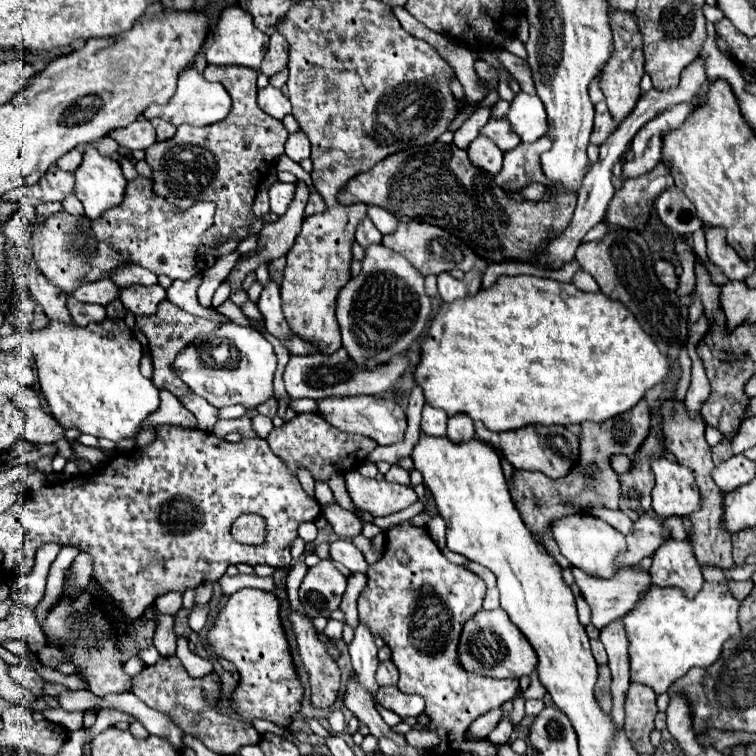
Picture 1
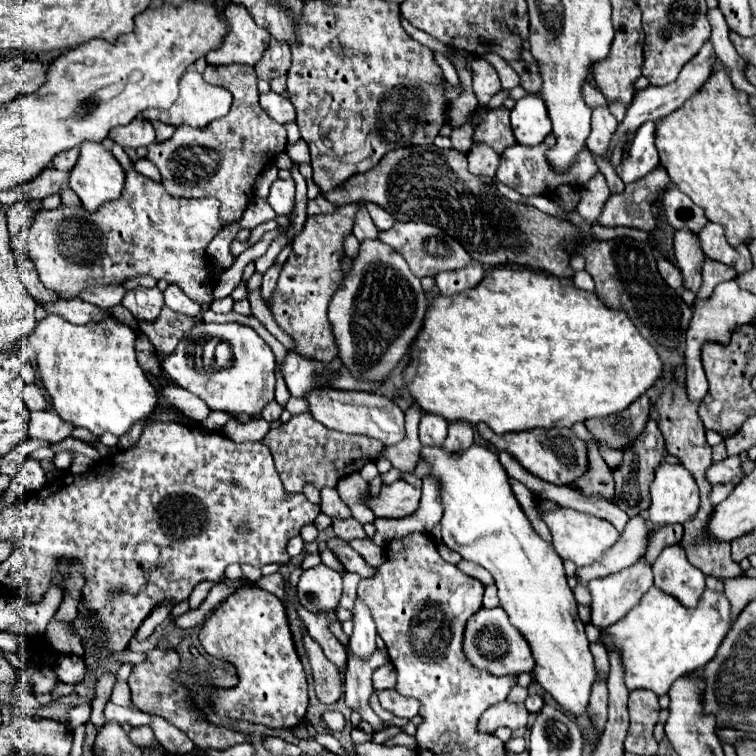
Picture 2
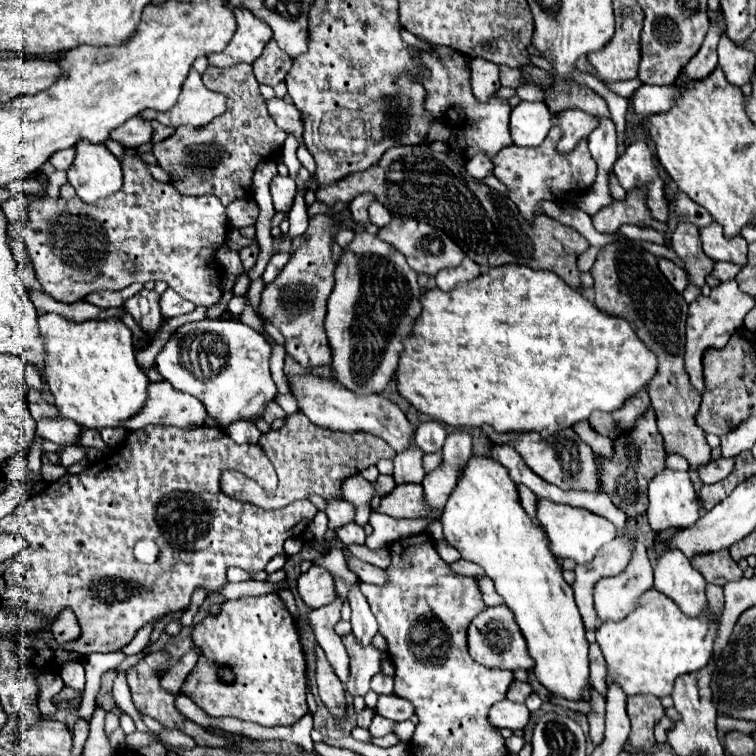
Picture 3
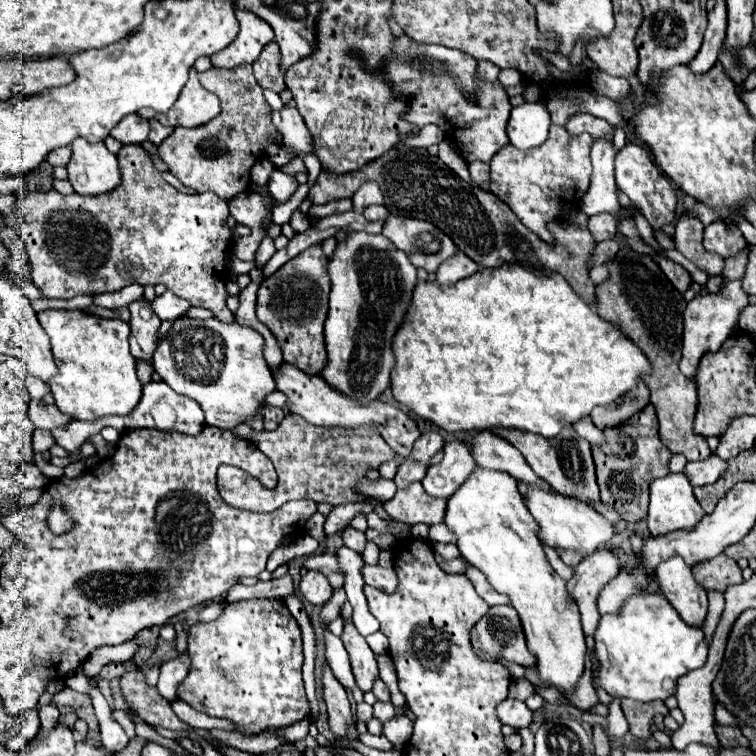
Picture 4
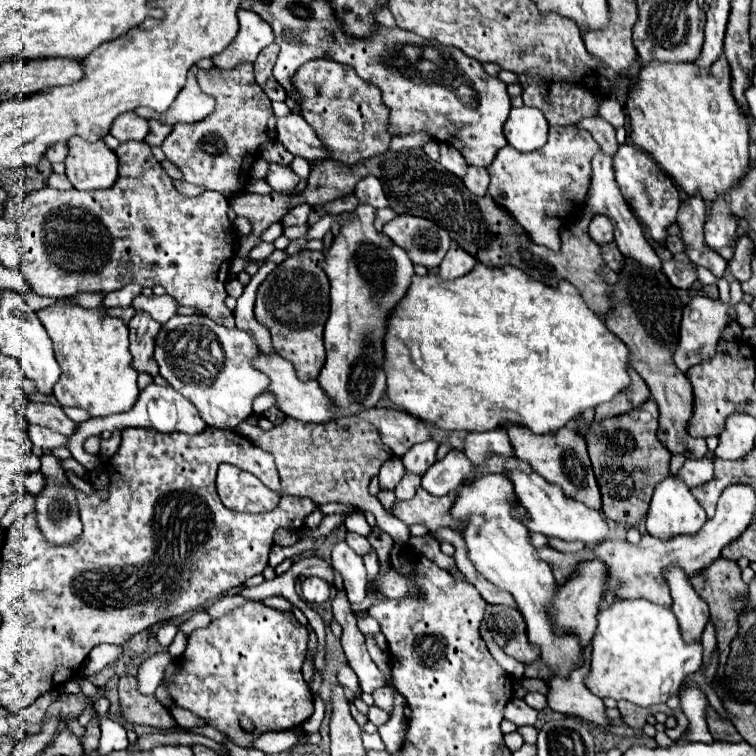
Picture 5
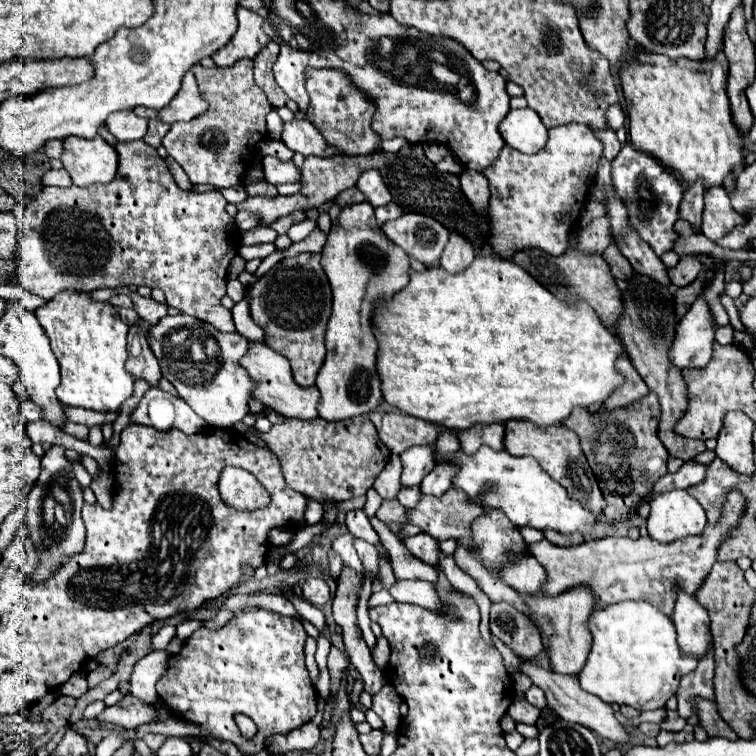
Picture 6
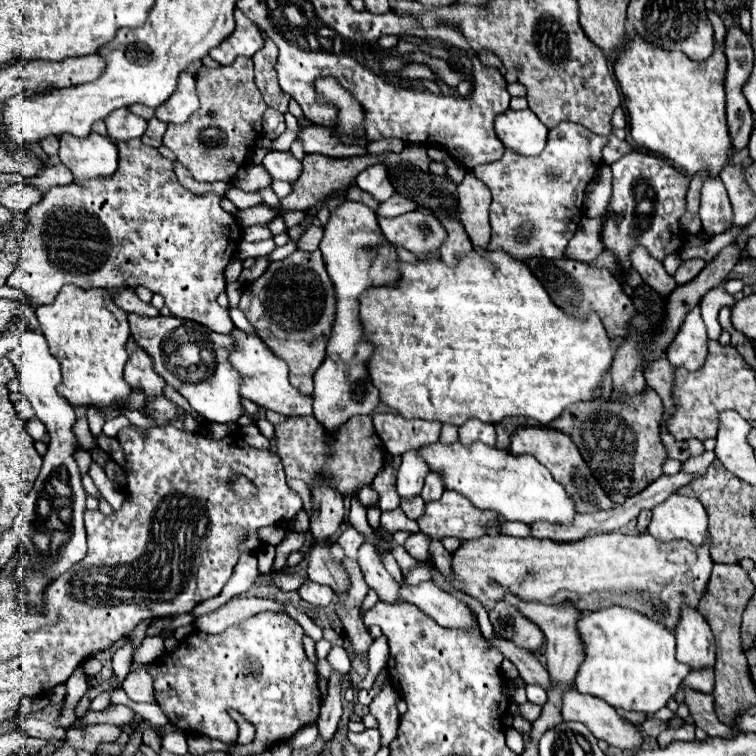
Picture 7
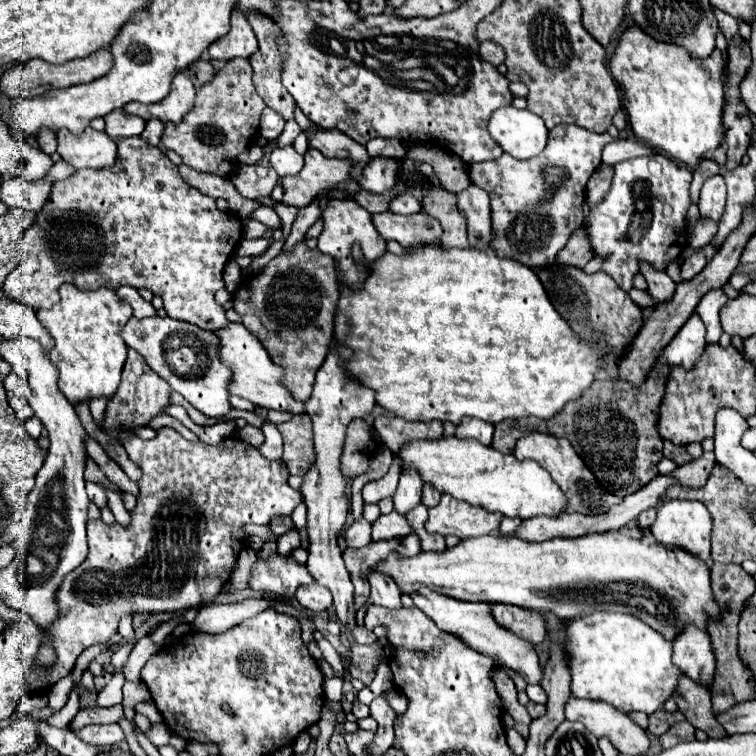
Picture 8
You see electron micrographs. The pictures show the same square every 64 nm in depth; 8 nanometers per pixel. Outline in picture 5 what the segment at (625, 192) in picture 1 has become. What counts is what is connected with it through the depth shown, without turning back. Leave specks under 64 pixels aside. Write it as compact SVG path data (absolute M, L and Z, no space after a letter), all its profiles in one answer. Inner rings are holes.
M598 214L592 218L590 226L588 226L588 236L598 244L598 246L604 246L604 244L610 244L612 242L612 222Z

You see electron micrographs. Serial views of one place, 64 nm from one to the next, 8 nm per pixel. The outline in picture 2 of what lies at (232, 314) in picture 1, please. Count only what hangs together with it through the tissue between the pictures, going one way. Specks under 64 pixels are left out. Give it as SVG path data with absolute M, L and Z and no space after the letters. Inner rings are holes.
M231 296L223 299L215 300L210 305L210 309L215 313L228 313L233 309L234 300Z

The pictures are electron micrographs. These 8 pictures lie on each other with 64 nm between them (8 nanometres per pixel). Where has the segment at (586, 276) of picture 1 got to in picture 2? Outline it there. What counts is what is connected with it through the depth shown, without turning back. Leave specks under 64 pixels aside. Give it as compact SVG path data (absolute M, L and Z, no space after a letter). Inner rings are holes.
M585 270L575 272L572 281L573 284L579 289L587 291L594 291L595 289L592 277Z

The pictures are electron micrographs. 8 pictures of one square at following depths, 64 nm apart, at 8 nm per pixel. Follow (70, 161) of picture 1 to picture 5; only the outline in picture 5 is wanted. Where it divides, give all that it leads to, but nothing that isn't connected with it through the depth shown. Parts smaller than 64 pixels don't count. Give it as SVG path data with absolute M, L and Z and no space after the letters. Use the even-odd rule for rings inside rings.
M60 142L52 144L52 146L46 150L46 158L48 158L52 164L54 164L54 162L64 162L66 154L68 154L68 148L66 148L66 144L60 144Z

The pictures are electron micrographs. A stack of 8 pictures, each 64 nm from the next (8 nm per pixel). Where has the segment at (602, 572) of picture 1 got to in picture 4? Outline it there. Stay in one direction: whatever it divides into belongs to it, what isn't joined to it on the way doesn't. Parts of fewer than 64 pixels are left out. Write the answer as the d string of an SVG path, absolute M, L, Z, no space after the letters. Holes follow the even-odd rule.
M518 482L518 490L524 496L528 510L532 512L534 520L540 526L540 538L552 546L552 548L566 548L566 550L578 550L582 556L592 554L598 546L608 542L614 536L614 526L592 506L578 502L574 498L566 498L554 490L544 490L540 486Z

